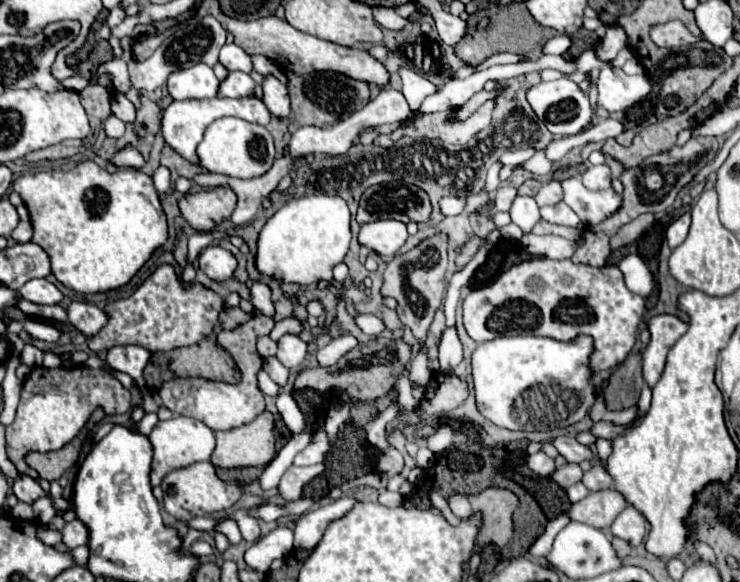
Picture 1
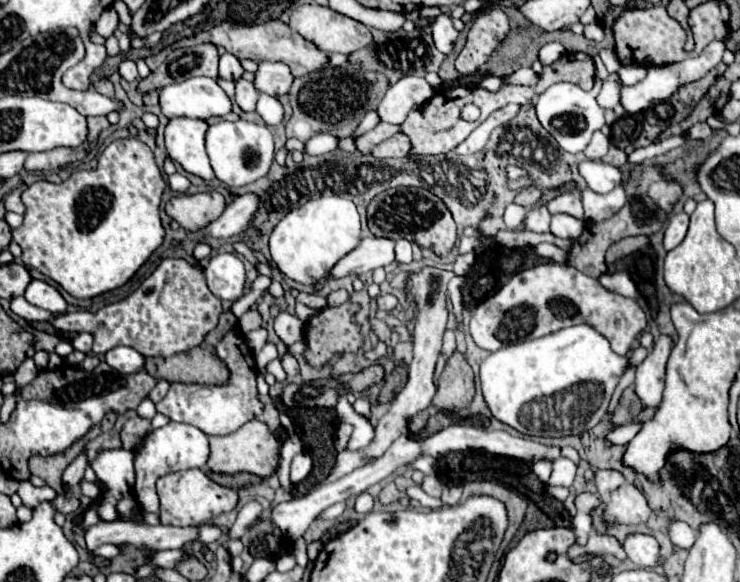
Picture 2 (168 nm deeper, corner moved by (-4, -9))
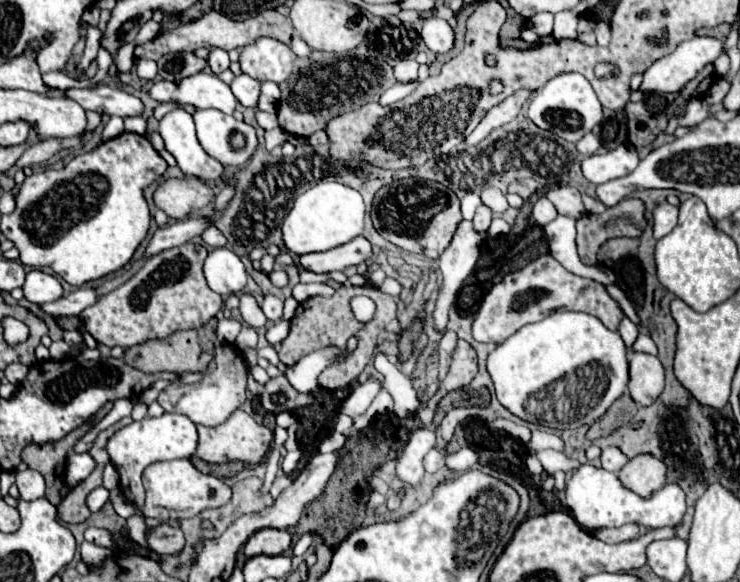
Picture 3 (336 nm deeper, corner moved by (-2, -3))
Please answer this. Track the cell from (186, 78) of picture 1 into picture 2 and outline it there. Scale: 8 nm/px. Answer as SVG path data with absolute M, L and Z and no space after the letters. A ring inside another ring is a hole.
M199 76L169 84L159 92L161 112L171 120L179 116L211 120L231 112L231 100L217 80Z

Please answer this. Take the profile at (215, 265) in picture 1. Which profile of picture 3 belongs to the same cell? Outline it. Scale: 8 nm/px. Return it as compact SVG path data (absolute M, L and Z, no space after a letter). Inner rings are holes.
M215 248L205 260L205 280L213 292L229 296L245 288L247 272L233 250Z

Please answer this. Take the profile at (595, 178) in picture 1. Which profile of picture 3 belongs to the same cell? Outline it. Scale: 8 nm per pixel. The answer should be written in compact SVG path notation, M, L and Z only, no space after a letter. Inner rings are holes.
M621 144L605 154L593 154L581 162L583 176L593 184L605 184L609 180L631 174L639 164L637 150L631 144Z

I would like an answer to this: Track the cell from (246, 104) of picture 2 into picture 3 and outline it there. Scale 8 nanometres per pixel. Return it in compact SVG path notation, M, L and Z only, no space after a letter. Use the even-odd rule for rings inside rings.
M247 74L235 76L235 80L231 82L231 90L235 94L235 98L243 104L243 106L257 106L257 96L259 96L259 88L261 84L257 80L253 80Z

